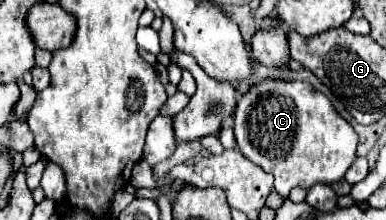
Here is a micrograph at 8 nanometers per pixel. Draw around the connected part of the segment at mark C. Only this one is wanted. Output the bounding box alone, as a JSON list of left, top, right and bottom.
[233,81,359,199]

